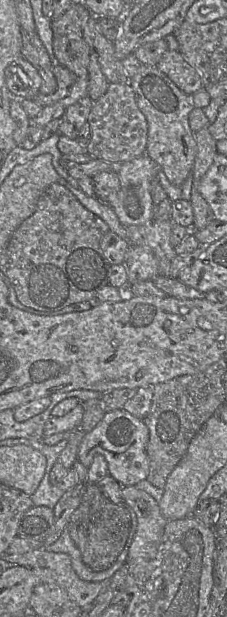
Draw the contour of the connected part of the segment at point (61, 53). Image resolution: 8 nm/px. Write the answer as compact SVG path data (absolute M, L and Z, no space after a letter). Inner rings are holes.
M82 34L53 36L53 51L59 63L77 77L88 76L91 50Z

